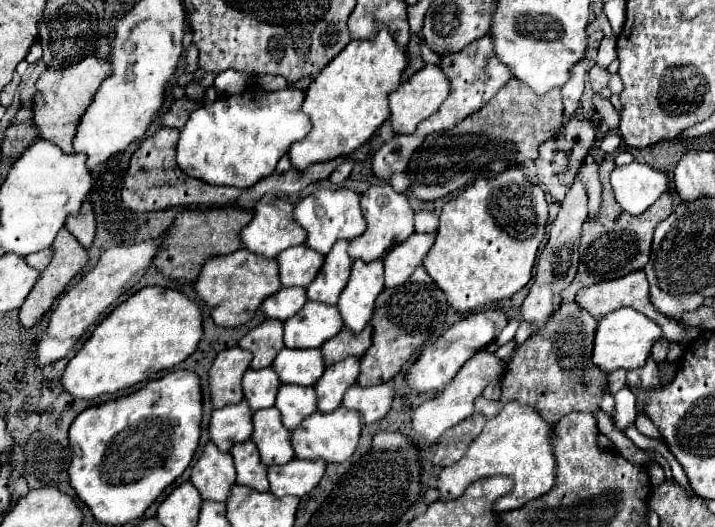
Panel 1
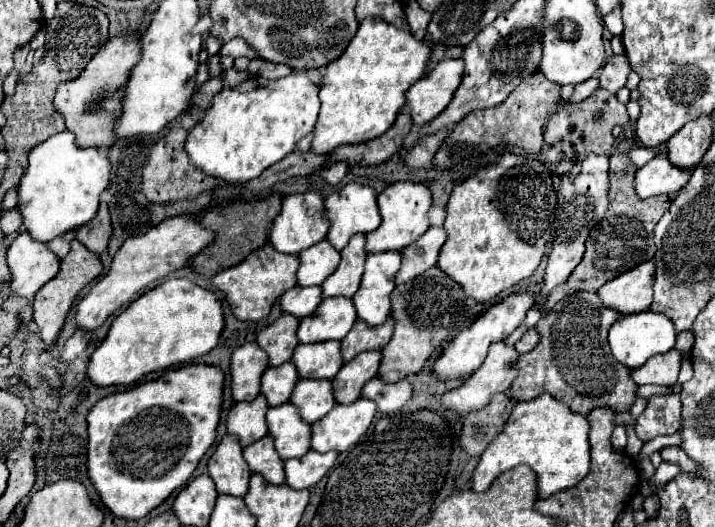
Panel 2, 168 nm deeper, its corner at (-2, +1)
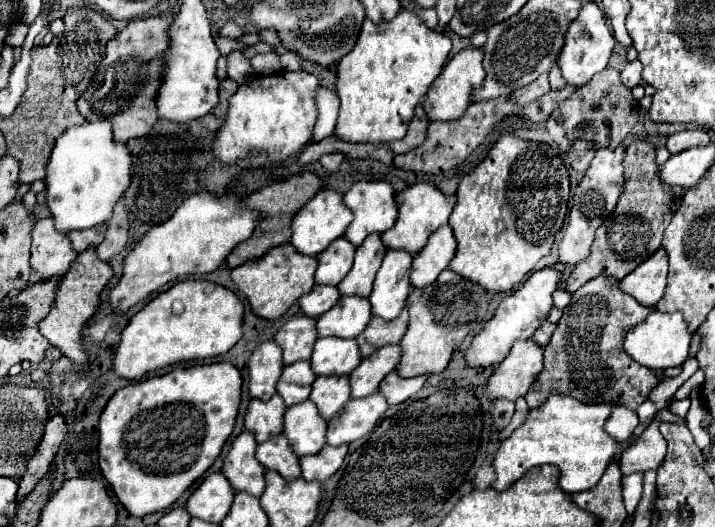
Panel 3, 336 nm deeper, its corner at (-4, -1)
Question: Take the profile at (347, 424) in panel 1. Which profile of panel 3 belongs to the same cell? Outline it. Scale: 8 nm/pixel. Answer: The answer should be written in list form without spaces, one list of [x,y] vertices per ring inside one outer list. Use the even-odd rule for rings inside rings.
[[[373,393],[365,399],[349,399],[333,419],[329,419],[327,427],[327,445],[341,445],[353,443],[365,437],[375,423],[387,411],[387,401],[383,395]]]

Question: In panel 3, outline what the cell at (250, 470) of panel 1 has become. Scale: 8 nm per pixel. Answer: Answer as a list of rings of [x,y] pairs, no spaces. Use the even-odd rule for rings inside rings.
[[[277,435],[261,445],[257,445],[257,453],[255,453],[257,461],[271,471],[277,471],[285,481],[297,479],[301,475],[301,467],[299,467],[299,457],[293,455],[285,435]]]

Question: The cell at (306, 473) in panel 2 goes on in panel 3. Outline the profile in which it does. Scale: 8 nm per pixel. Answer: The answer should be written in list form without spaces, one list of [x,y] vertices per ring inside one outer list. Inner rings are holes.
[[[325,445],[319,453],[301,457],[303,479],[305,481],[325,481],[325,479],[329,479],[341,467],[345,455],[347,455],[347,445],[339,445],[339,447]]]

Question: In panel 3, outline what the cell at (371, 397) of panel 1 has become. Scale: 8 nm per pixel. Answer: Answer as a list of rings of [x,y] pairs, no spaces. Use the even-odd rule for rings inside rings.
[[[393,371],[393,373],[389,373],[389,375],[381,381],[379,393],[387,399],[389,405],[399,405],[399,403],[411,399],[411,397],[423,387],[425,379],[427,379],[427,377],[423,377],[423,375],[421,375],[421,377],[403,379],[403,377],[397,375],[397,371]]]

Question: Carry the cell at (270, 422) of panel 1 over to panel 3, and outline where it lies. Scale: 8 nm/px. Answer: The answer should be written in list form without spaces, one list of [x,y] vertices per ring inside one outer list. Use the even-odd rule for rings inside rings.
[[[303,401],[287,407],[283,415],[283,435],[299,457],[321,451],[325,445],[325,431],[327,421],[317,415],[313,403]]]

